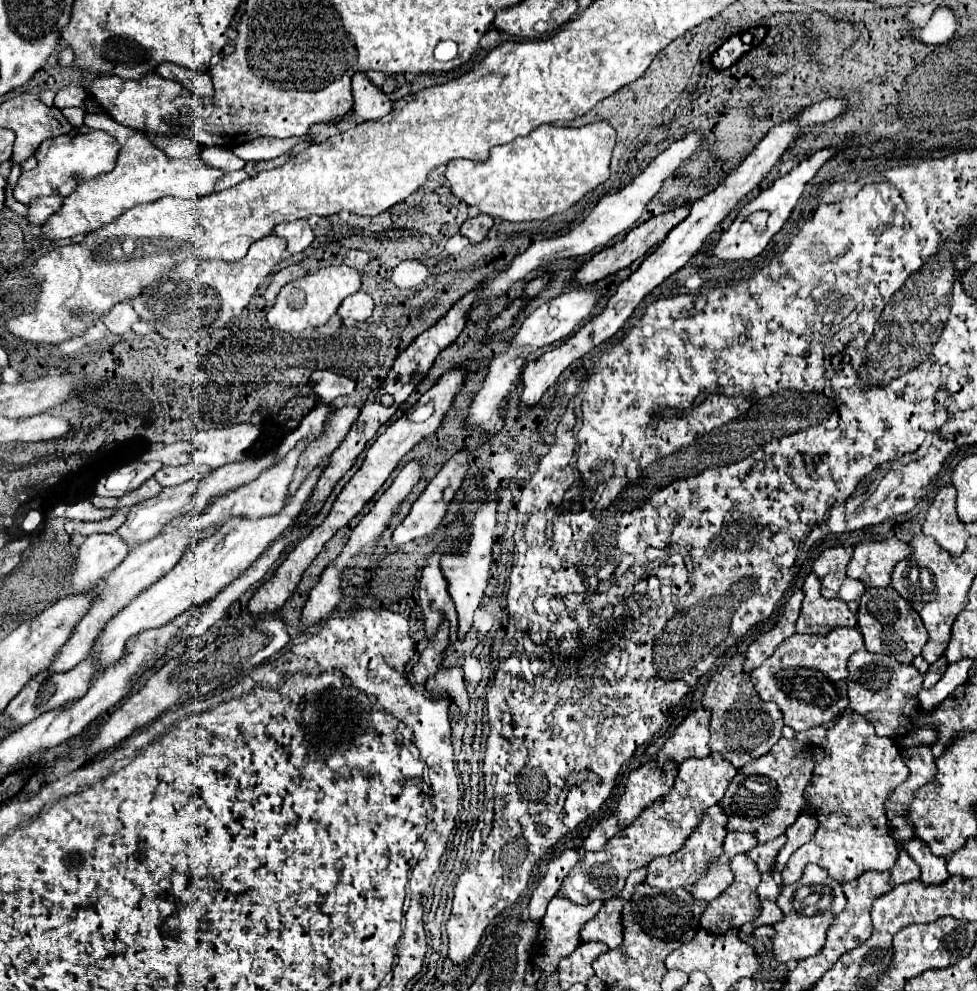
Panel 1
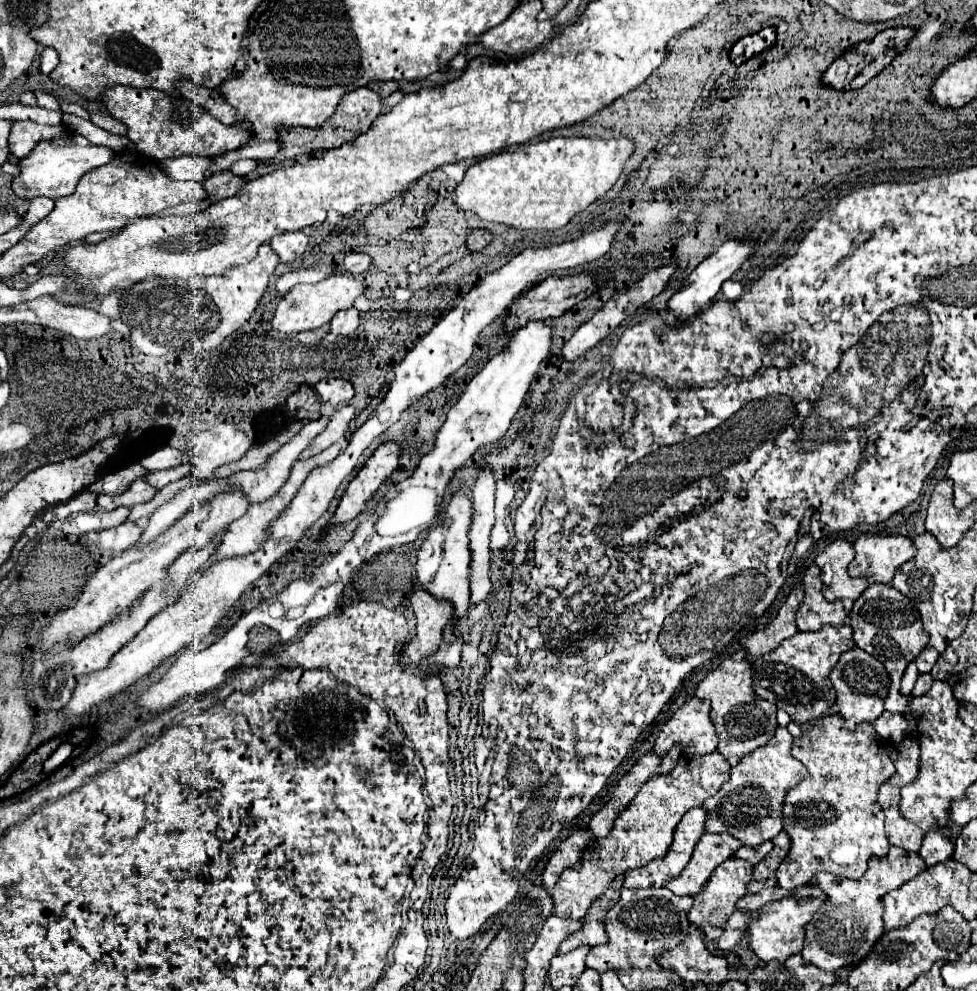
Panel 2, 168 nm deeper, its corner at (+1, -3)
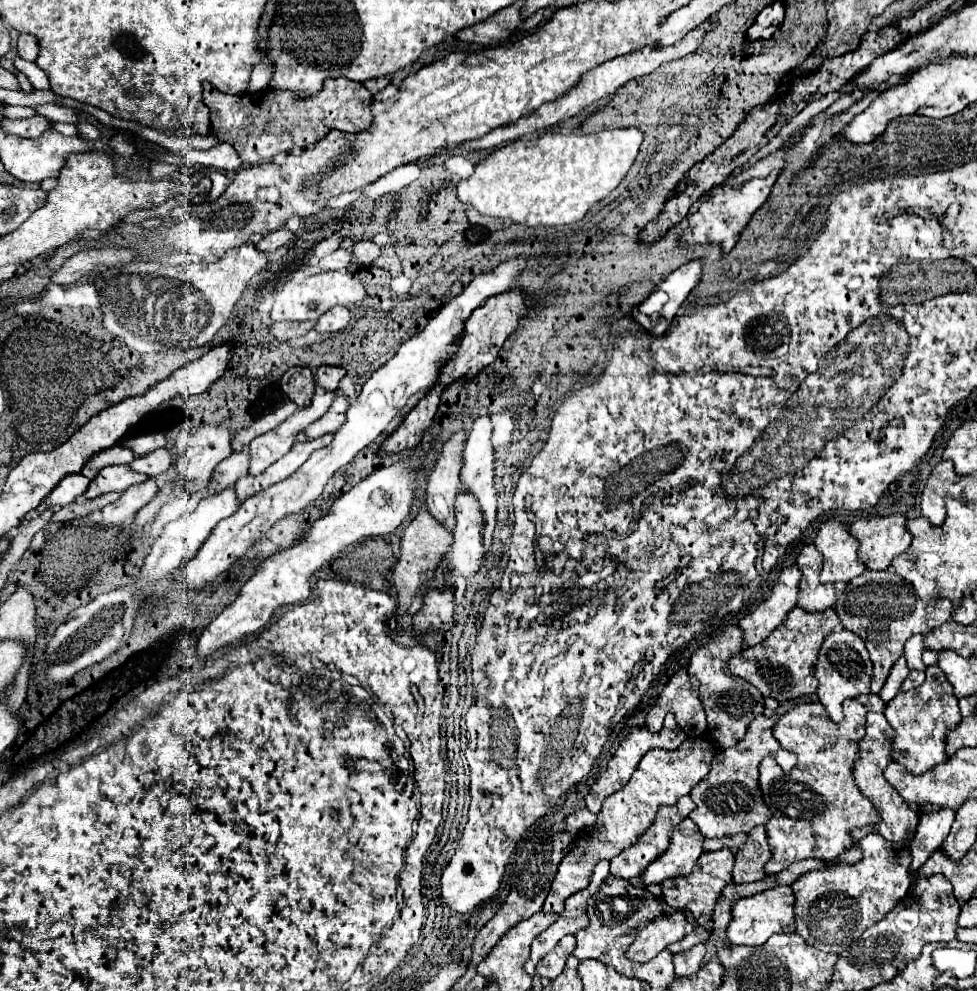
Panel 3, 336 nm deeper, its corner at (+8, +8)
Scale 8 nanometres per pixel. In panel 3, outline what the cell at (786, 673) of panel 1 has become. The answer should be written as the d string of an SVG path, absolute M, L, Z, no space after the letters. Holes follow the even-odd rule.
M796 606L788 614L788 620L780 628L776 628L764 642L752 648L744 648L740 656L732 658L728 664L730 672L756 686L762 692L762 696L774 698L778 702L812 694L818 688L814 668L820 646L830 632L840 628L840 618L832 608L824 612L804 612Z

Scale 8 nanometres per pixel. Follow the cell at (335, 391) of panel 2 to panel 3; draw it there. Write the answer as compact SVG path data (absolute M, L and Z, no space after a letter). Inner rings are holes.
M320 366L316 370L316 382L318 386L322 386L326 392L334 392L338 388L340 378L346 374L344 368L340 366Z

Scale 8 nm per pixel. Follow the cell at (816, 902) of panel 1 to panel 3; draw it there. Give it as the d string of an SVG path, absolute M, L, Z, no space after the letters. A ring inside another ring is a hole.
M782 886L764 890L760 894L740 898L732 906L732 924L726 930L732 944L744 944L744 946L760 946L764 944L772 934L778 932L794 932L794 896L782 894Z

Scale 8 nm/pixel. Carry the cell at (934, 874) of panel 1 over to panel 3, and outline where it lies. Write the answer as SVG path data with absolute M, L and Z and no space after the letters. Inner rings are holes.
M946 808L940 812L930 812L920 816L916 836L910 842L912 872L916 872L916 868L920 868L920 864L924 864L924 860L928 860L928 856L942 846L942 842L950 832L952 822L954 822L954 812Z

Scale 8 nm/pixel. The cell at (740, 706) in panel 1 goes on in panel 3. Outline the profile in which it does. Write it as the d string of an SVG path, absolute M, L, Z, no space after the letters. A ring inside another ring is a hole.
M728 626L718 638L714 638L710 644L696 650L688 664L688 674L696 676L700 682L700 698L708 716L708 740L714 742L720 750L736 746L750 722L764 712L764 696L758 688L748 684L746 680L734 676L728 668L728 660L738 656L742 650L742 632L738 626Z

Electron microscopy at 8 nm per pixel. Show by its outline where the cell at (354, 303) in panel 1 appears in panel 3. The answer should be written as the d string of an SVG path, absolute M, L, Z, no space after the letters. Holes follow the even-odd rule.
M334 306L328 312L324 312L324 316L318 318L316 322L316 330L318 332L338 332L344 330L350 322L350 312L346 306Z

